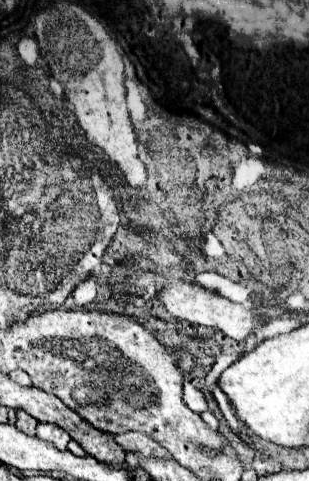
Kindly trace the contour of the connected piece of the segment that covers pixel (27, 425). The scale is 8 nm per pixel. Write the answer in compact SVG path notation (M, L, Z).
M15 410L17 412L17 422L15 422L15 426L19 428L19 430L23 430L25 434L35 434L35 428L37 428L37 420L35 418L31 418L31 416L27 416L27 412L21 412L21 410Z

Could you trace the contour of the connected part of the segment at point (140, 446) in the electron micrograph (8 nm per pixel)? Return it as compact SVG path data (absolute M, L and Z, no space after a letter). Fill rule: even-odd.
M115 434L113 436L115 442L119 442L125 450L131 450L131 452L137 452L141 456L157 456L157 458L171 458L171 454L167 450L163 450L163 446L159 446L153 438L149 440L149 436L143 436L143 434Z

